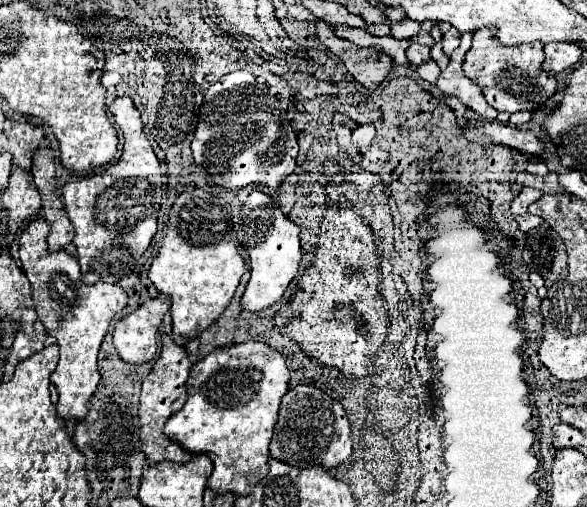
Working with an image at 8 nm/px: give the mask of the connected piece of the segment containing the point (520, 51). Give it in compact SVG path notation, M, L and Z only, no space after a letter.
M476 30L474 38L472 38L472 46L466 52L464 58L464 74L480 86L486 102L500 110L500 112L518 112L518 110L528 110L528 112L538 112L542 108L546 108L546 102L552 100L552 96L556 94L558 88L558 80L556 74L548 74L544 68L544 44L542 42L530 42L530 44L520 44L520 46L500 46L500 42L496 42L496 30Z

